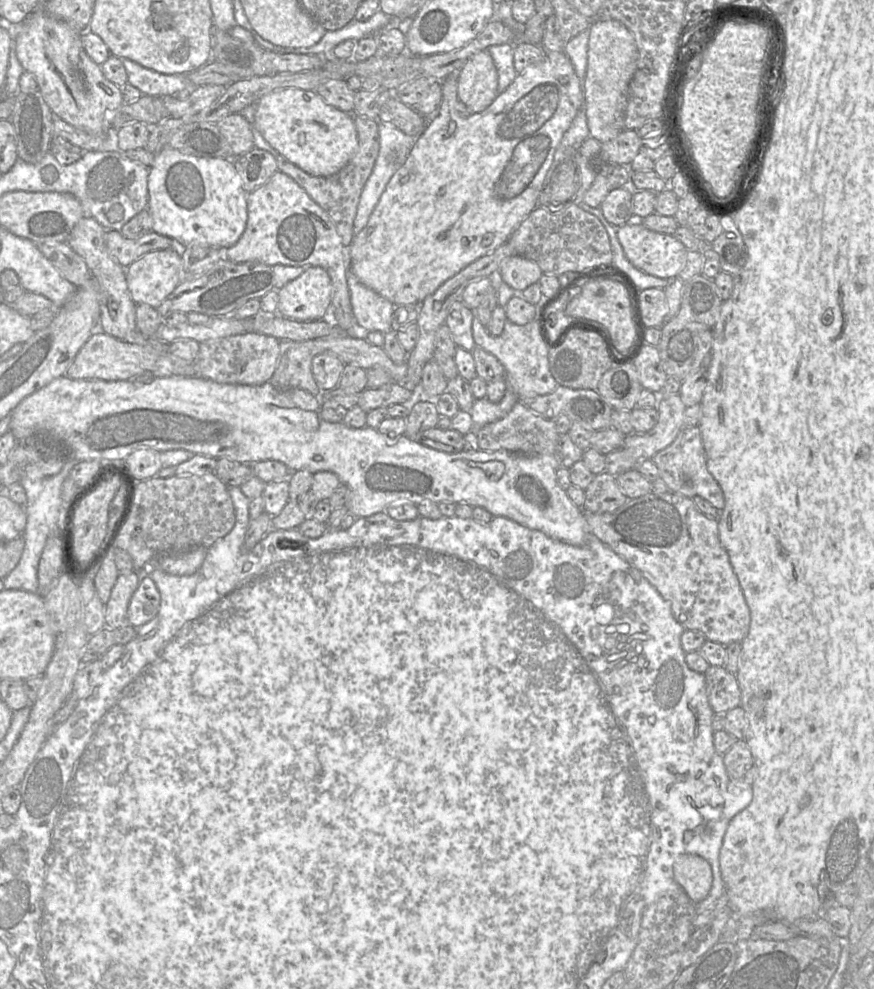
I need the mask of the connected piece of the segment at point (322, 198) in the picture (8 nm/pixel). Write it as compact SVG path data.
M352 114L358 135L358 150L351 160L337 173L327 177L310 175L291 163L285 157L277 155L278 171L291 177L302 187L311 199L316 202L330 217L336 231L345 247L352 243L354 234L354 219L357 213L362 190L372 173L375 161L380 150L378 123L376 119L365 118L358 114Z

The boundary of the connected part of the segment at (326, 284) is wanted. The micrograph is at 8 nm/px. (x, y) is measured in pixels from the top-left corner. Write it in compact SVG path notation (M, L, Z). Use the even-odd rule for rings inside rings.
M308 267L299 277L279 289L278 297L278 315L300 322L323 320L328 315L328 307L332 298L330 276L322 267Z

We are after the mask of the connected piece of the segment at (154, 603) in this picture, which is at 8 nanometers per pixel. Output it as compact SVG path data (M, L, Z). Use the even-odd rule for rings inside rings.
M142 575L141 581L134 592L128 607L128 623L135 628L153 620L160 609L161 595L148 575Z

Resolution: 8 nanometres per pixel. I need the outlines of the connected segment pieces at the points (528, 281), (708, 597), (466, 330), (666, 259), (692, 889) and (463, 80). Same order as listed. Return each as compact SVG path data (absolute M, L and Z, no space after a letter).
M517 254L507 257L497 273L497 277L516 292L522 292L537 283L542 275L543 272L536 262Z
M672 491L648 493L637 498L628 498L615 511L585 513L585 518L590 537L601 541L636 568L669 602L674 618L686 630L699 631L707 641L717 642L725 647L741 642L746 637L751 613L729 554L720 541L718 520L701 513L692 498Z
M459 300L451 305L445 320L456 346L467 351L472 351L476 347L472 335L473 319L473 311Z
M637 220L617 227L616 232L618 240L630 263L649 275L659 278L675 278L686 264L688 251L672 235L649 230Z
M683 854L676 859L673 869L676 882L696 907L712 887L713 874L709 862L696 854Z
M488 50L472 55L457 75L459 101L473 113L485 110L498 95L498 73Z

